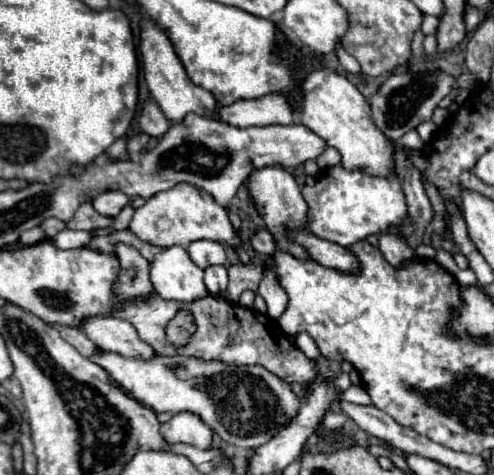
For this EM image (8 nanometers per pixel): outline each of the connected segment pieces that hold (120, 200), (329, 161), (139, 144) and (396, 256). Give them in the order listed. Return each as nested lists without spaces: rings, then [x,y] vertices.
[[[108,190],[104,194],[98,194],[92,204],[96,208],[98,214],[102,216],[116,216],[120,214],[120,210],[130,202],[130,196],[120,192],[120,190]]]
[[[328,148],[316,162],[318,162],[320,168],[330,168],[330,166],[336,166],[340,162],[340,156],[338,156],[338,152],[334,148]]]
[[[136,134],[136,136],[132,136],[130,138],[130,142],[128,142],[128,154],[132,156],[132,158],[136,158],[144,148],[146,148],[146,144],[148,144],[148,140],[150,140],[150,136],[148,134]]]
[[[380,234],[380,252],[396,270],[400,270],[406,260],[416,258],[414,250],[404,240],[400,240],[398,236],[392,236],[392,234]]]

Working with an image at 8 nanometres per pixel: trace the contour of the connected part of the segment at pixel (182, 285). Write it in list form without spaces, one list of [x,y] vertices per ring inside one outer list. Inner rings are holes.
[[[170,246],[160,252],[150,268],[154,290],[164,300],[194,302],[208,296],[204,286],[204,270],[200,270],[184,248]]]

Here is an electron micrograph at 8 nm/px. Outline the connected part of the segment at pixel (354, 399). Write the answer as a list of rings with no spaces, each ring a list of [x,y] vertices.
[[[350,386],[344,392],[344,400],[352,402],[352,404],[370,404],[370,396],[362,386]]]

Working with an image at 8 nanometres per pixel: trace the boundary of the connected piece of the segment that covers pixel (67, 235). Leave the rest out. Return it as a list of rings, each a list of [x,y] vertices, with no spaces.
[[[62,230],[58,232],[54,238],[50,238],[50,242],[60,248],[60,250],[70,250],[70,248],[84,248],[90,242],[90,232],[82,232],[82,230]]]

